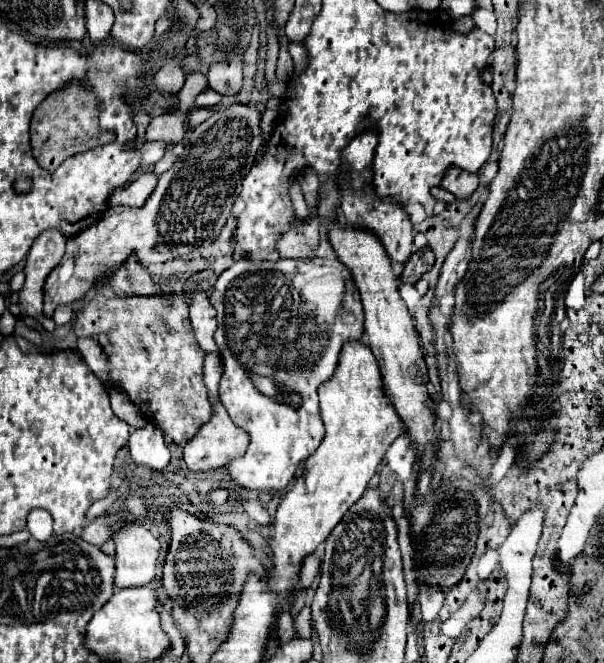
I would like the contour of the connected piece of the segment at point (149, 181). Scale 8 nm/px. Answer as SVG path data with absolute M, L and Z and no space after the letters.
M140 174L134 182L130 182L126 188L122 188L122 190L116 190L114 194L112 194L112 202L110 202L110 206L116 206L116 204L128 204L128 206L142 206L146 200L148 200L148 196L150 196L150 192L156 188L156 182L158 182L158 178L154 176L154 174Z

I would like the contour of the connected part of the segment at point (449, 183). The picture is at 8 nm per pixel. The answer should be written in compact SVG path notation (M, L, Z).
M450 168L448 174L442 180L442 188L452 192L458 200L466 200L478 188L478 174L464 172L464 170L458 170L458 168Z

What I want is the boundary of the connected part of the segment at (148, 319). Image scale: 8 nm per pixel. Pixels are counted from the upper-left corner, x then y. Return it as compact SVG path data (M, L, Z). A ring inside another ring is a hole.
M170 292L162 296L132 296L132 298L104 298L96 296L94 300L86 302L86 306L76 314L74 324L76 336L98 336L106 332L112 342L112 354L108 358L110 364L110 378L112 382L122 388L128 398L144 412L144 416L158 426L170 440L178 446L186 446L190 438L210 420L212 408L208 400L206 386L202 382L202 362L204 350L194 342L194 330L190 330L188 322L188 304L184 302L182 294Z

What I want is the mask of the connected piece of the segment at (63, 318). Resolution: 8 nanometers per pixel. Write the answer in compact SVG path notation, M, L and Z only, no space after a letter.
M69 305L58 306L53 314L53 319L57 325L69 323L74 317L74 312Z

